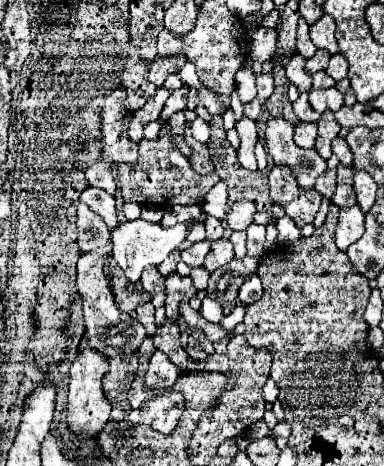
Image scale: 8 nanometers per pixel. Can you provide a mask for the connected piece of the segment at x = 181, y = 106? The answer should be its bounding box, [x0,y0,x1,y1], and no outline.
[160,87,188,121]

